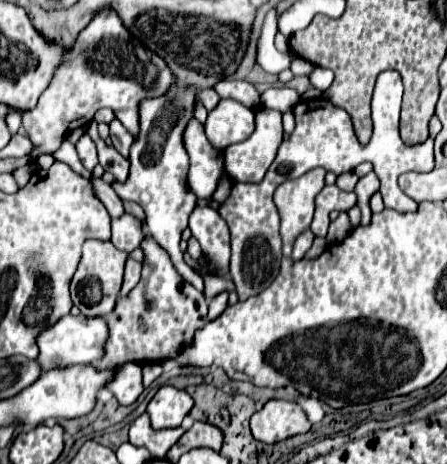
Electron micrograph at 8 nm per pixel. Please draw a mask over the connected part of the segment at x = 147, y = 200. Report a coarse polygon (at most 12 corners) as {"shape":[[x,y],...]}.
{"shape":[[173,85],[141,101],[139,149],[113,189],[147,213],[175,269],[183,261],[181,231],[195,209],[183,129],[195,91]]}

